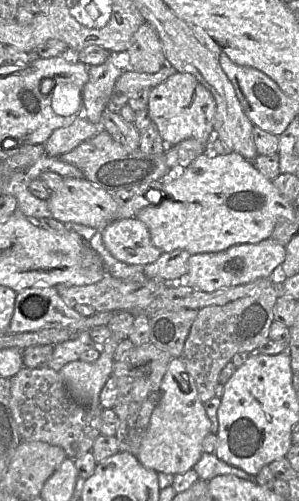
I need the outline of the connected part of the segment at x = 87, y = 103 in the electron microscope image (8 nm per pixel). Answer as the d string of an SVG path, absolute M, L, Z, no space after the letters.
M111 53L103 64L88 67L89 79L83 89L84 118L93 123L101 121L115 83L126 69L126 59L116 53Z

